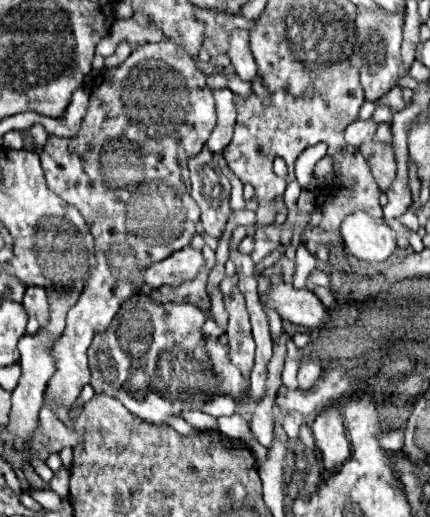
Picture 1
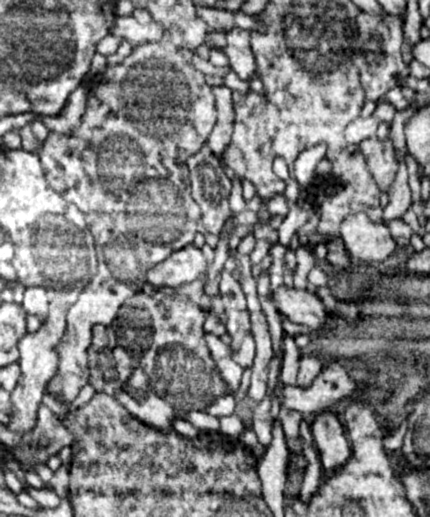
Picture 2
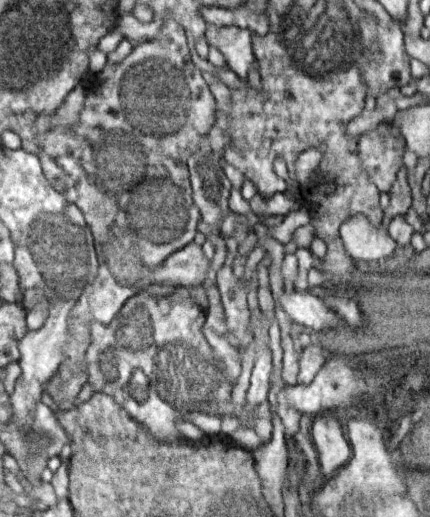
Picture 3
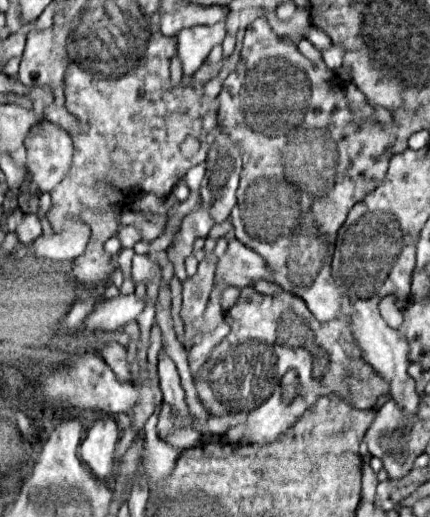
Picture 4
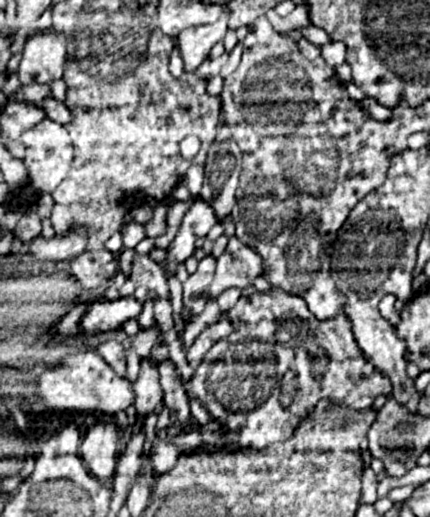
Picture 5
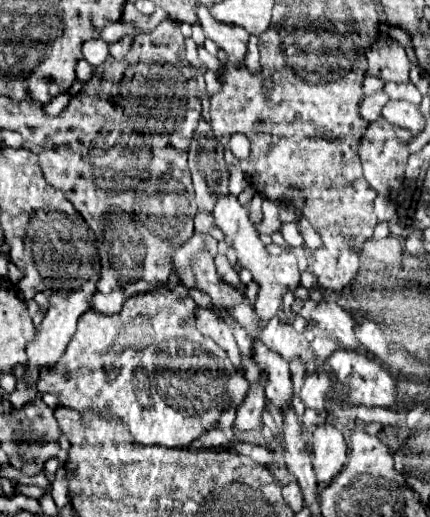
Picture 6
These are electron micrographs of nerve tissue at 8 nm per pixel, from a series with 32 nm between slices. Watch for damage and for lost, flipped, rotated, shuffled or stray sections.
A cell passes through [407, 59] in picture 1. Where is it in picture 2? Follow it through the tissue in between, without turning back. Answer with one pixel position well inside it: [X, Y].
[413, 22]

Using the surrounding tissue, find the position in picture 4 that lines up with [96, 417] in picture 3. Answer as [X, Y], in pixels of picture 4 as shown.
[333, 417]

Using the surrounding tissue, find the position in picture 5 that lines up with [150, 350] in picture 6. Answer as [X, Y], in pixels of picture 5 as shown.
[279, 350]

